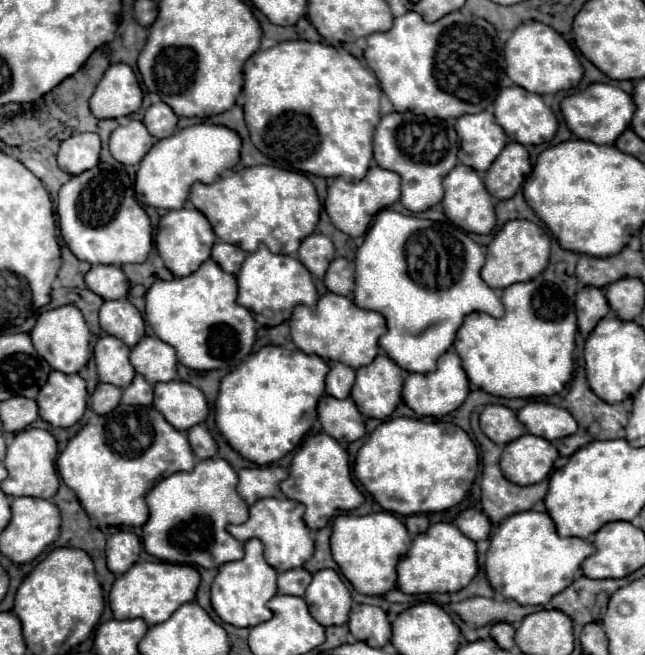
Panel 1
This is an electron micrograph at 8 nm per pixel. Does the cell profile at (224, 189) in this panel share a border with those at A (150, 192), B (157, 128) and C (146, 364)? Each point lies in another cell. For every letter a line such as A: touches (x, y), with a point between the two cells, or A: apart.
A: touches (205, 183)
B: apart
C: apart

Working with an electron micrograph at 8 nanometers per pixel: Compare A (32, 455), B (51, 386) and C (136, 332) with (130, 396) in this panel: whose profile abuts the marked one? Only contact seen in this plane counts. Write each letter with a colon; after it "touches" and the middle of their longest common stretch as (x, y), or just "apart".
A: apart
B: apart
C: apart

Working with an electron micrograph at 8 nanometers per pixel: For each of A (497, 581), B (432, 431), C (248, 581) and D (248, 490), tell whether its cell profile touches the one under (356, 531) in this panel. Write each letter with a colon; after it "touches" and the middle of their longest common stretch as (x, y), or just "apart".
A: apart
B: touches (392, 512)
C: apart
D: apart

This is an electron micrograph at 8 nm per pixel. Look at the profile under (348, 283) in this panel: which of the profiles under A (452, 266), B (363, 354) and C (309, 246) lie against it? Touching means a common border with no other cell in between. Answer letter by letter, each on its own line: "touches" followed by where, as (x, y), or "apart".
A: touches (354, 279)
B: touches (340, 294)
C: touches (328, 267)

